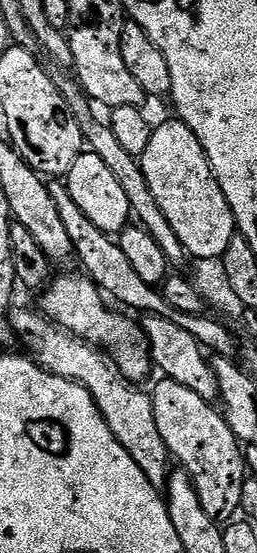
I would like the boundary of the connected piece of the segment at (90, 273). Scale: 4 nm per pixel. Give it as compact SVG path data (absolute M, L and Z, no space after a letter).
M50 181L48 188L58 206L60 219L63 220L64 227L67 228L76 261L81 261L82 267L80 266L80 269L97 285L102 295L108 296L110 299L113 297L115 301L122 302L126 306L126 308L124 307L126 311L138 310L141 316L162 318L169 320L171 324L177 324L179 328L183 328L183 332L191 332L191 336L195 336L195 340L206 351L212 352L214 350L212 352L214 355L222 358L233 358L236 355L237 342L233 339L232 332L228 330L229 326L220 317L217 319L199 314L184 314L171 308L160 289L147 284L147 280L138 276L135 267L131 265L131 260L124 254L120 241L116 237L104 234L99 228L95 228L95 224L91 224L91 220L87 220L83 208L79 208L79 204L75 204L75 200L71 200L71 192L64 181Z

